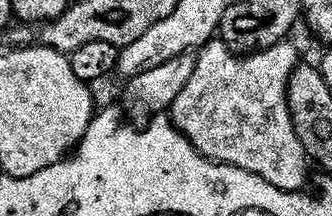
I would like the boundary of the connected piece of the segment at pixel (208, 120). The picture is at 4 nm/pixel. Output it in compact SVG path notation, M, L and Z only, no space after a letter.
M220 38L210 39L196 53L191 78L175 94L167 115L173 127L208 160L259 174L279 190L300 192L306 187L311 161L295 134L285 101L285 83L299 62L296 46L289 43L238 54L226 48Z

